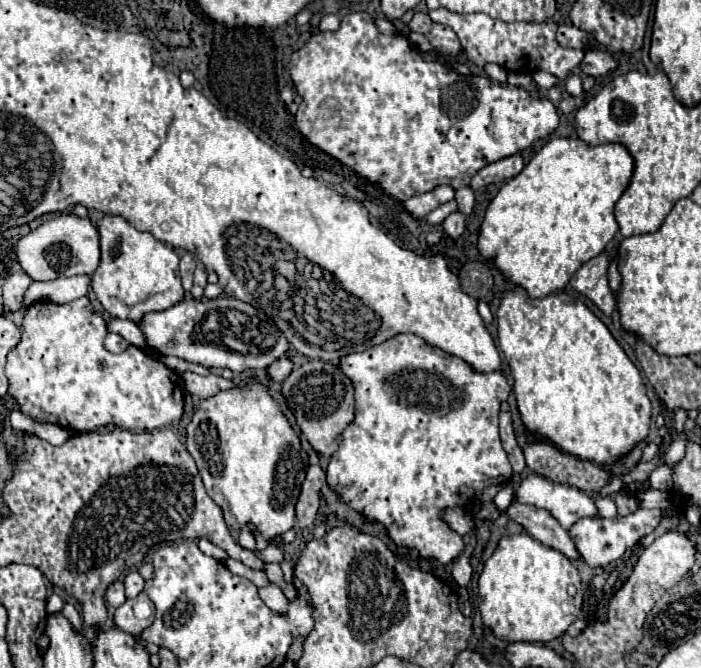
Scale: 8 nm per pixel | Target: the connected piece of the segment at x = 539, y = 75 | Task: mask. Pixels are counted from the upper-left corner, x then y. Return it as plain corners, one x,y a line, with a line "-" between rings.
537,71
537,73
533,75
533,79
535,79
535,83
537,83
541,89
551,89
551,87
555,87
555,85
559,83
559,79
557,79
555,75
547,73
547,71

